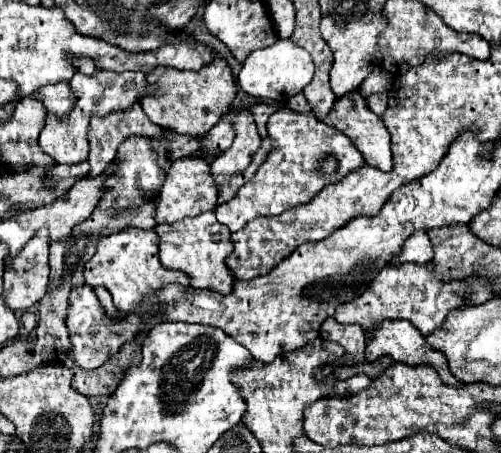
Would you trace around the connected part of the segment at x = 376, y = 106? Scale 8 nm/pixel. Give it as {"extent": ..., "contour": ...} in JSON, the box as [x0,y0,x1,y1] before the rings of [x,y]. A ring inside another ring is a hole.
{"extent":[368,94,388,116],"contour":[[[372,94],[372,96],[368,96],[368,108],[374,112],[374,114],[378,114],[378,116],[382,116],[384,114],[384,110],[386,110],[386,102],[388,102],[388,94]]]}

